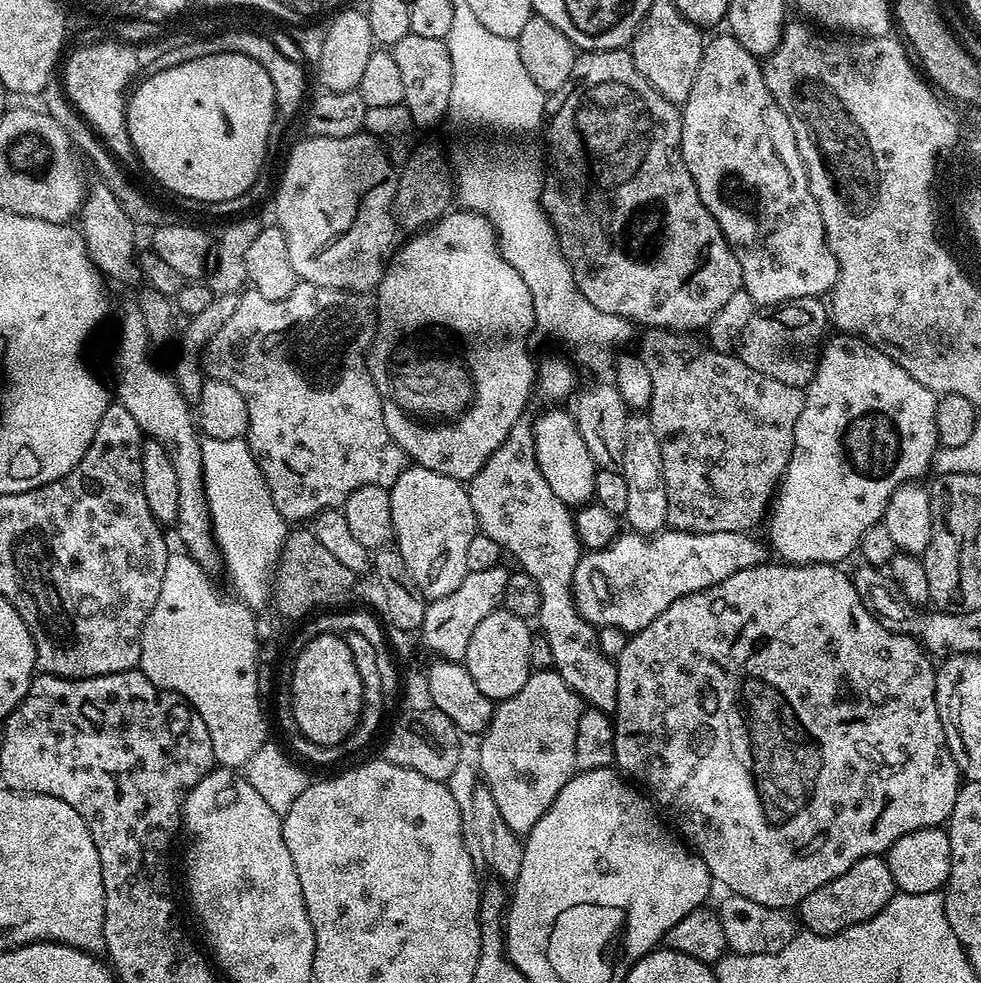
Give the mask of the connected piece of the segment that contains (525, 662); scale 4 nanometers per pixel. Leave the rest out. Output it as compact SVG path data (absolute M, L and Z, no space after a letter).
M493 614L482 618L482 622L474 629L470 638L470 646L466 650L463 663L466 665L470 678L493 702L499 702L518 694L524 681L533 671L530 662L530 642L533 633L524 632L526 620L511 614Z

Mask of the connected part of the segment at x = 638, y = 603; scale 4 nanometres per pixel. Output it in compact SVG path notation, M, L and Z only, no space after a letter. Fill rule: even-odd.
M624 530L604 549L585 551L580 557L572 579L572 596L576 599L576 609L582 618L591 624L604 628L621 628L624 634L641 632L670 602L678 602L691 592L700 592L714 586L738 570L753 568L769 559L767 543L755 540L748 532L677 532L663 530L652 535L644 535L633 530Z

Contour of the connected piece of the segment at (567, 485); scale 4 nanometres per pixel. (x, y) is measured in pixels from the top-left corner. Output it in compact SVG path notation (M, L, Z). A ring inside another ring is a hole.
M552 406L549 412L541 414L532 424L534 434L534 450L538 458L538 466L542 470L542 478L550 482L550 490L558 494L562 503L579 506L593 499L596 463L590 458L590 450L586 450L586 442L582 442L582 434L576 425L575 415L571 411L563 412L563 407Z

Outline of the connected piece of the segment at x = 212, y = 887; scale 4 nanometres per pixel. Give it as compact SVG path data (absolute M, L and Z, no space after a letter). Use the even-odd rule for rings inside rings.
M223 766L213 767L211 772L201 778L194 787L188 792L188 797L184 800L182 809L182 832L188 835L188 853L184 856L184 880L188 883L188 896L191 911L194 913L195 919L199 921L202 918L202 912L198 911L198 906L202 908L226 908L232 910L234 918L244 918L246 926L260 926L266 928L272 940L272 934L314 934L314 926L310 922L310 914L306 910L306 902L302 898L302 882L298 882L298 870L294 870L294 858L290 858L290 850L286 850L286 838L282 838L282 816L275 813L270 808L269 803L265 801L254 790L250 782L244 774L239 771L225 768Z

